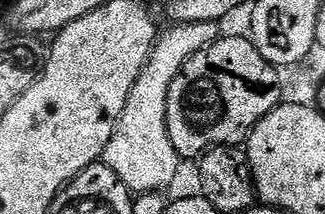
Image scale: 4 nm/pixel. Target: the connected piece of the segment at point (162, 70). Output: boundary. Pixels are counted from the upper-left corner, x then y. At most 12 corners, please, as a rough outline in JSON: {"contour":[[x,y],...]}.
{"contour":[[219,22],[156,37],[102,156],[136,195],[166,191],[181,159],[169,88]]}

